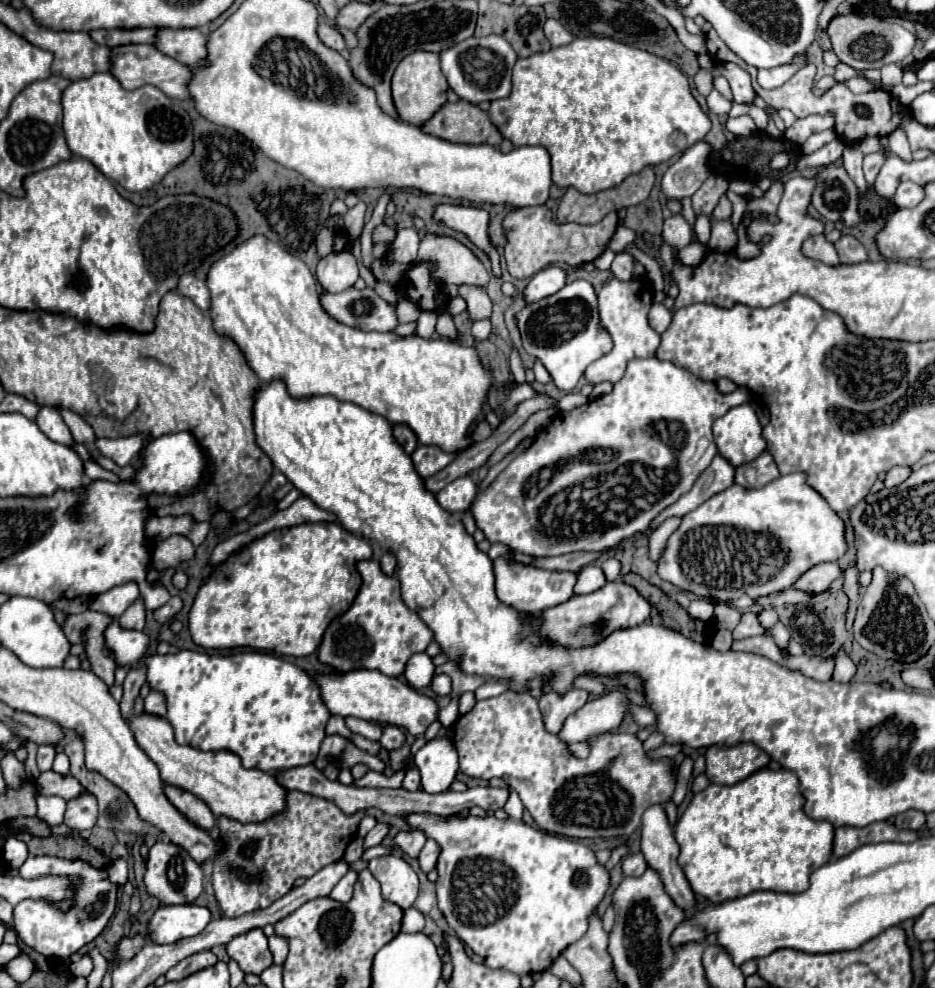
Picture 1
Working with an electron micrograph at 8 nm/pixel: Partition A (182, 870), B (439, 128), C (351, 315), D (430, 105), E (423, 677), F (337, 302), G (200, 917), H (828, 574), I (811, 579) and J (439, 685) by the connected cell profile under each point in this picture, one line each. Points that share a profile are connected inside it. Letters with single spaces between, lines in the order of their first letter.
A
B
C F
D
E
G
H I
J

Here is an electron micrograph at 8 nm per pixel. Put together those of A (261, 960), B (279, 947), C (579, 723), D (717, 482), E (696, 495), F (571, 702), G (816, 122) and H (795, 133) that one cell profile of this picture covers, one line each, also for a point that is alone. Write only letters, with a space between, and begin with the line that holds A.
A
B
C
D E
F
G H

